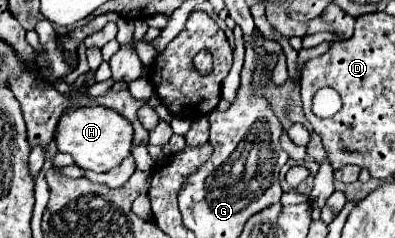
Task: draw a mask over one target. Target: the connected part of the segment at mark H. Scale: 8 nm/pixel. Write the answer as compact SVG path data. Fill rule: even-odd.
M83 106L65 112L59 118L55 130L57 150L71 154L79 168L93 172L109 172L111 168L119 166L121 160L125 160L131 154L131 138L133 138L131 124L115 110L103 106Z

